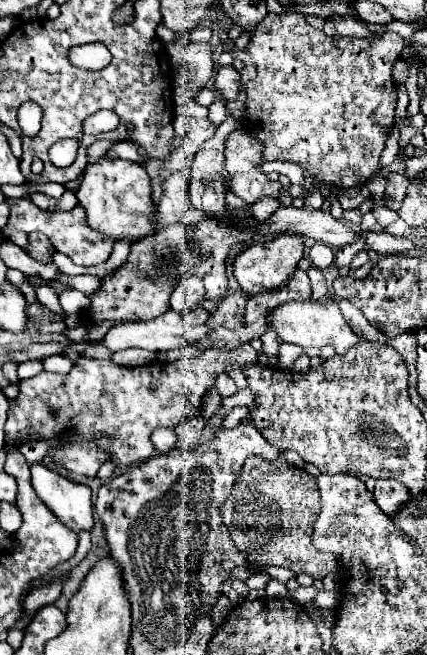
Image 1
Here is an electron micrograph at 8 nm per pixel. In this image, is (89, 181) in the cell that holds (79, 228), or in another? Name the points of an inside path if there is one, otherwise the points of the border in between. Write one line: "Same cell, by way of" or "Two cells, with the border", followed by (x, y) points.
Two cells, with the border (79, 203), (86, 209), (90, 226), (101, 232), (105, 237), (115, 241)

